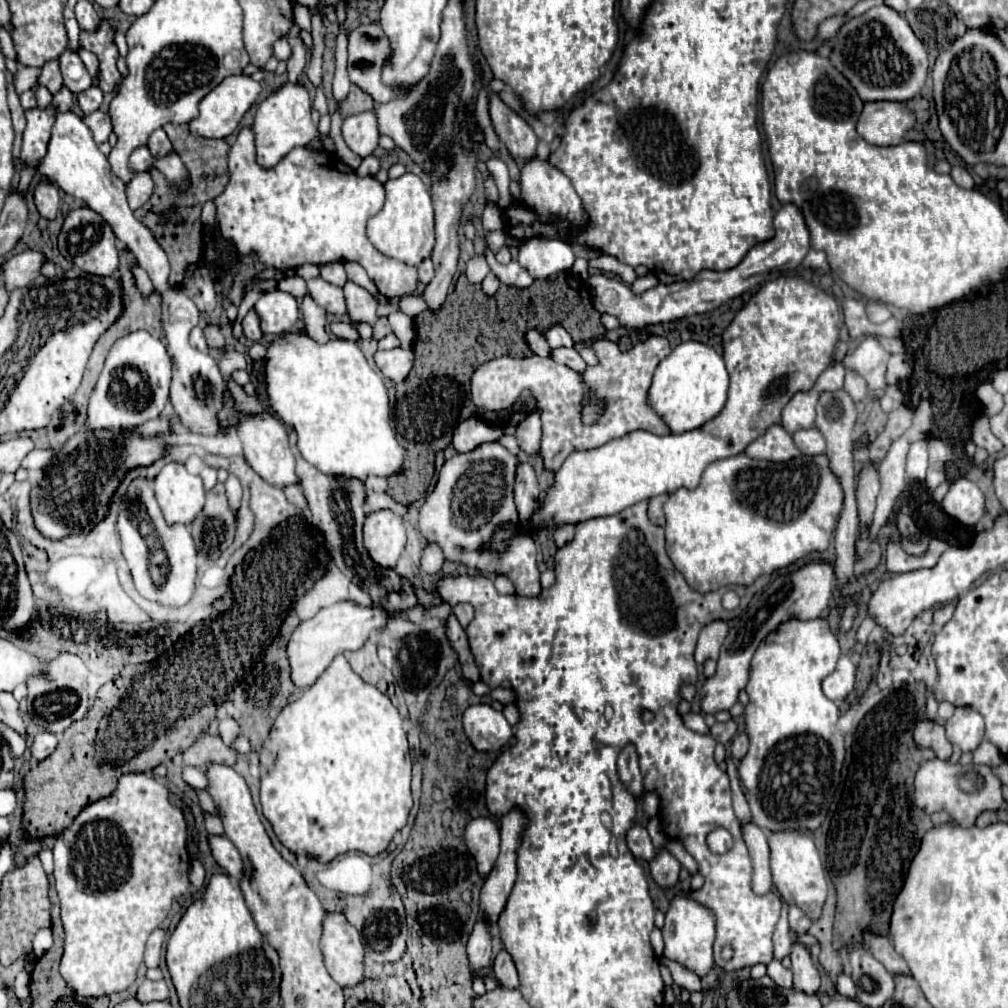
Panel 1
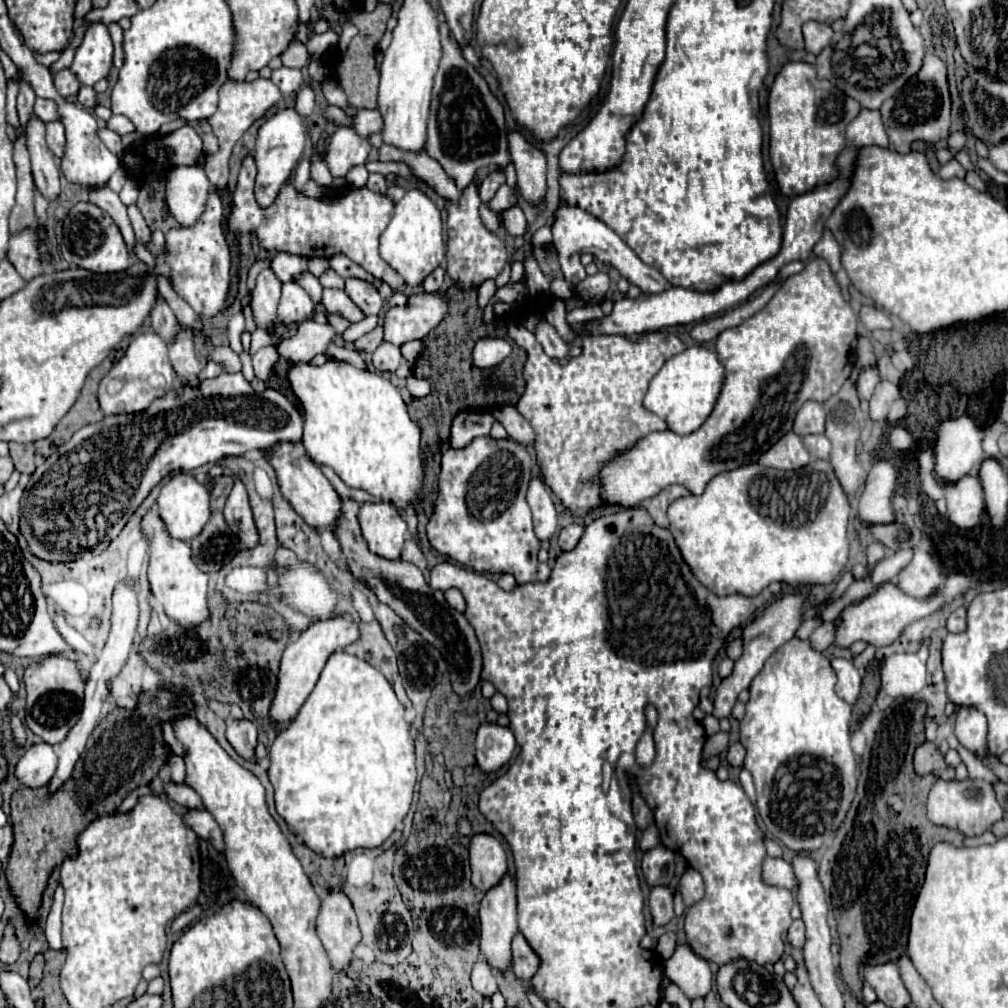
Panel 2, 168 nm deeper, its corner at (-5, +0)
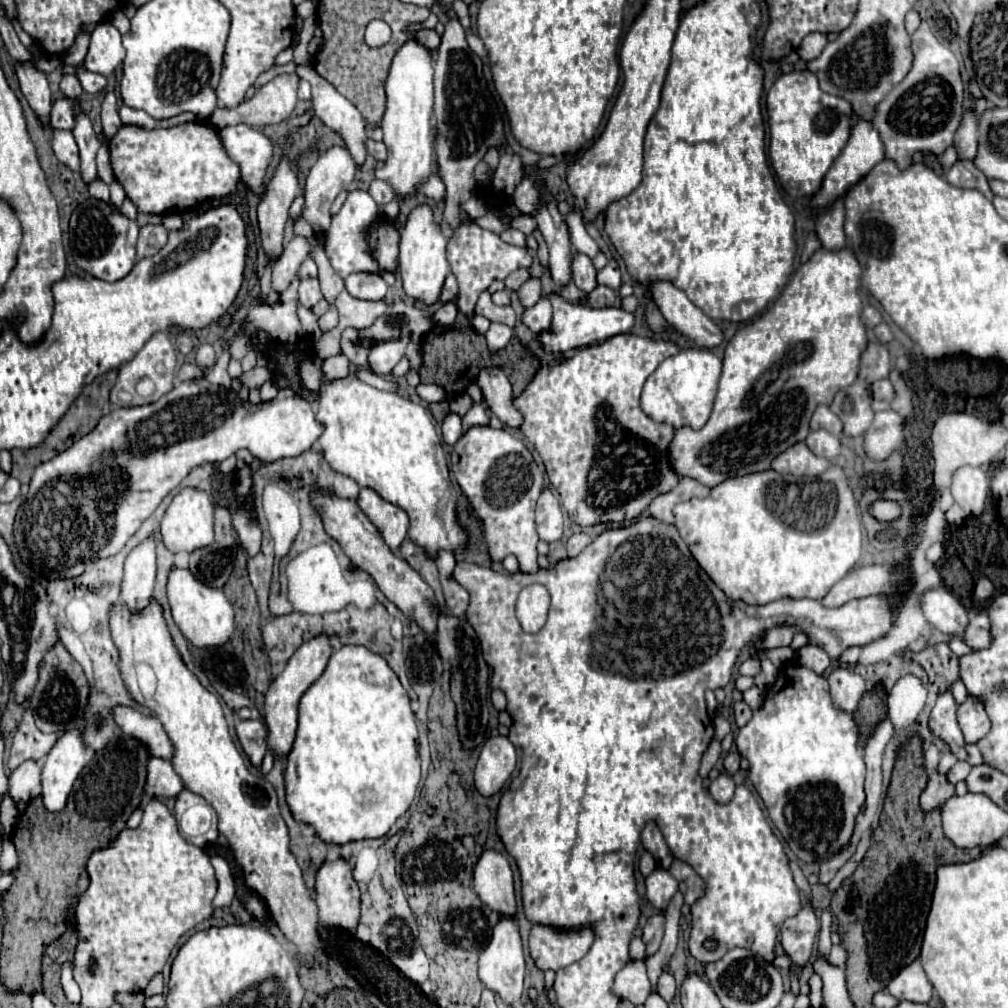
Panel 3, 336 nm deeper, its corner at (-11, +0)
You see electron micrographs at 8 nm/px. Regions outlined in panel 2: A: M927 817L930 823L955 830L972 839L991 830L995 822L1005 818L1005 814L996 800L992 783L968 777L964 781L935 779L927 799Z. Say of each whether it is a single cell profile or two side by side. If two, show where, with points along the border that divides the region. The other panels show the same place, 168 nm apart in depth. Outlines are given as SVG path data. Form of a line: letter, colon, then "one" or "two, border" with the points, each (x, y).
A: one

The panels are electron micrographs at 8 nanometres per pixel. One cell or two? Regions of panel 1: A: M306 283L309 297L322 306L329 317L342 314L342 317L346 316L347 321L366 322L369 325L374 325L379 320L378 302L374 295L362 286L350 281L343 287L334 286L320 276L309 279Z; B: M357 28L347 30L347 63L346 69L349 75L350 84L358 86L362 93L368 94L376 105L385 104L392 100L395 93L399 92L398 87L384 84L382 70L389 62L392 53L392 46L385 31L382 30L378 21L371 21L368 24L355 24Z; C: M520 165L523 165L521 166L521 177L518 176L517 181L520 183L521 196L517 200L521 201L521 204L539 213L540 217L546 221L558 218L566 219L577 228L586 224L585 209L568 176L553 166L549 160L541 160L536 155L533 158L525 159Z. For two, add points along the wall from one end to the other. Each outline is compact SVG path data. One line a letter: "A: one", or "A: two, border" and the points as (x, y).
A: two, border (342, 287), (345, 301), (346, 315)
B: one
C: one

